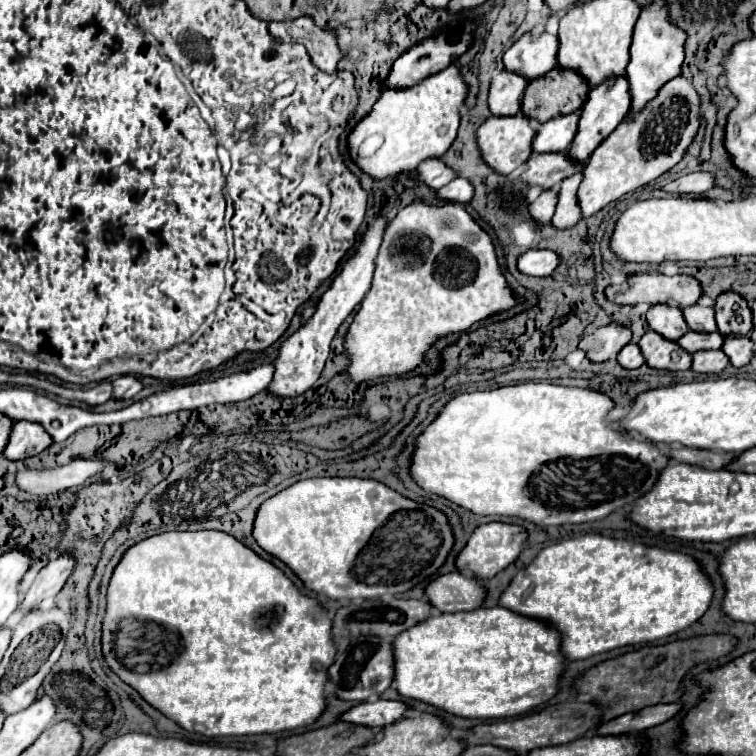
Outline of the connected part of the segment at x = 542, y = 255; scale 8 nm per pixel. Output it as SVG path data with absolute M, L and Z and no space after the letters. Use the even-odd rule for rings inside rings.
M530 249L518 257L518 271L532 277L548 277L558 267L558 257L548 249Z

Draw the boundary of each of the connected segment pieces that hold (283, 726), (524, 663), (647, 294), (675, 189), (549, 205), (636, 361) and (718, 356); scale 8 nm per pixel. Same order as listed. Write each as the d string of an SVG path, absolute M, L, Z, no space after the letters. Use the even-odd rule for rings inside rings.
M170 531L134 543L114 567L100 643L106 665L162 715L190 733L228 737L288 731L312 725L320 717L324 711L326 667L336 655L330 633L332 621L324 615L320 603L302 595L278 567L260 559L232 535L222 531ZM130 617L158 625L162 637L154 637L154 649L174 645L174 653L154 653L146 673L126 669L110 653L114 649L114 625L130 621Z
M480 607L480 609L464 611L464 613L434 615L418 625L414 625L412 629L398 633L392 643L394 643L394 681L392 683L396 685L396 691L406 699L422 701L422 703L434 705L440 711L446 711L446 713L452 713L458 717L466 717L466 719L508 719L508 717L518 717L518 715L526 715L526 713L534 711L538 705L546 703L548 699L552 699L556 695L556 683L564 669L564 659L562 659L560 643L558 643L558 631L554 631L552 627L546 627L542 621L534 621L530 617L518 617L518 613L510 613L508 609L502 609L502 607L490 607L490 609Z
M642 273L642 275L630 275L626 283L620 285L608 285L604 289L604 295L610 303L618 305L676 305L680 309L694 305L700 295L702 287L700 283L690 275L674 275L666 277L662 273Z
M690 173L672 183L666 183L662 191L666 193L704 193L714 187L714 177L710 173Z
M552 189L542 191L540 197L528 205L528 213L530 213L532 221L536 221L540 225L548 225L550 217L554 215L554 201L558 201L556 191L552 191Z
M628 343L628 345L618 353L618 363L620 363L624 369L638 369L640 365L644 365L644 357L642 357L642 353L640 353L640 347Z
M698 351L692 355L692 371L696 373L720 373L726 365L728 357L724 351Z

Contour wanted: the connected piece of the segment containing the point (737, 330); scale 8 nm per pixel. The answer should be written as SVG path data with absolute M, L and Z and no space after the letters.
M722 293L716 299L716 323L724 337L748 335L752 329L752 311L744 297L736 293Z

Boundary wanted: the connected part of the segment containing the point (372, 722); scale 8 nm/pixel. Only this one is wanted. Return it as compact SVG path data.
M376 699L370 703L366 701L366 703L352 705L346 713L340 715L340 719L346 723L356 723L356 725L366 725L376 729L398 721L404 715L404 711L406 711L406 705L400 701Z

